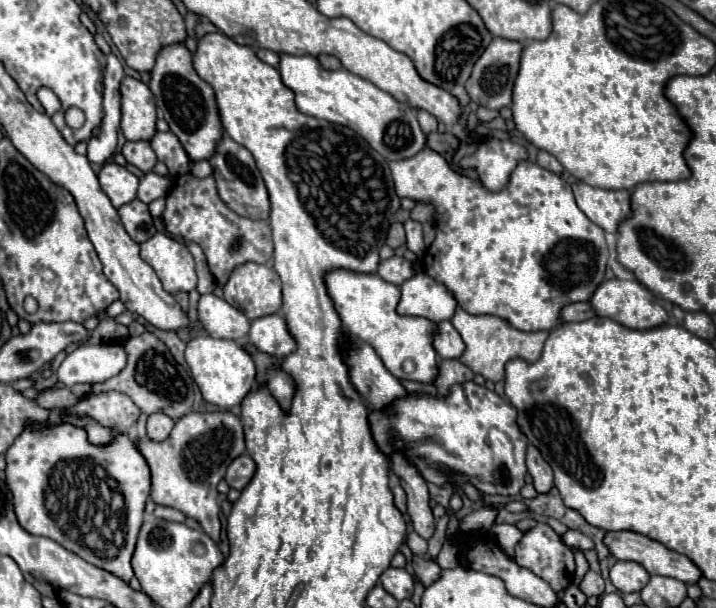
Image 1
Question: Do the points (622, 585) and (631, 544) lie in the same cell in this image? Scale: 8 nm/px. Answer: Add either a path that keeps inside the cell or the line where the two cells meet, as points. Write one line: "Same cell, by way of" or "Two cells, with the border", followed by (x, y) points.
Two cells, with the border (617, 560), (635, 561), (636, 563), (640, 563), (640, 565), (642, 565), (642, 567), (644, 567), (644, 569), (646, 569), (646, 571), (651, 576)

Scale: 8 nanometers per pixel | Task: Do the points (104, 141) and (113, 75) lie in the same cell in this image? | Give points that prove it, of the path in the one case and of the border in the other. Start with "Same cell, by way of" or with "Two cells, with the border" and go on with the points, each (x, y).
Same cell, by way of (111, 109)

